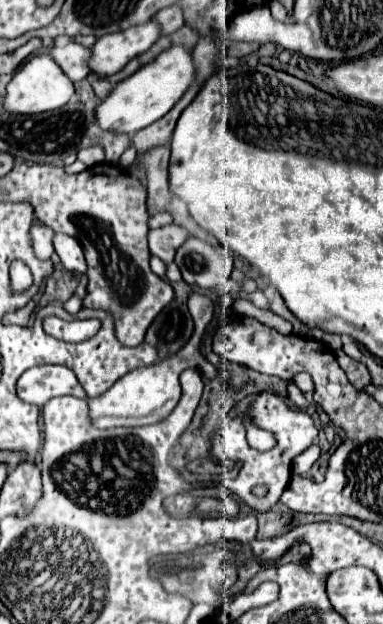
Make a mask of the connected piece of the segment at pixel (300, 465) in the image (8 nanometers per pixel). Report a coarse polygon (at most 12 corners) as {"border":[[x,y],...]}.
{"border":[[319,445],[307,447],[293,459],[291,471],[303,475],[319,459]]}

